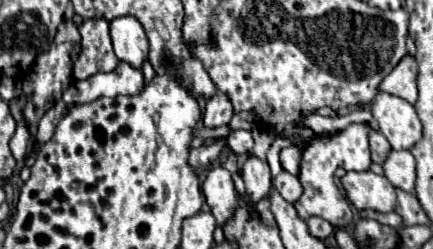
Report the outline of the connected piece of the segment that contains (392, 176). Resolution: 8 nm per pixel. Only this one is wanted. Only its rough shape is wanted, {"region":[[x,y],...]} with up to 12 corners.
{"region":[[392,150],[384,174],[396,188],[414,192],[416,162]]}

